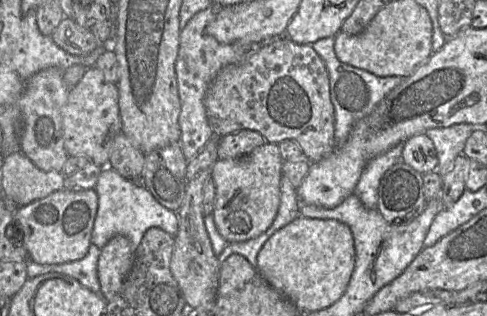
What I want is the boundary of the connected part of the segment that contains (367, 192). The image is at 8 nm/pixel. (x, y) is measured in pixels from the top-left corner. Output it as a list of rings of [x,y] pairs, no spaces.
[[[403,145],[394,146],[370,160],[363,169],[353,194],[366,208],[376,208],[380,180],[388,169],[401,160],[402,147]]]

